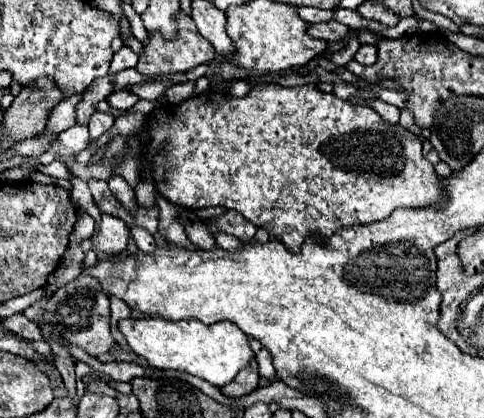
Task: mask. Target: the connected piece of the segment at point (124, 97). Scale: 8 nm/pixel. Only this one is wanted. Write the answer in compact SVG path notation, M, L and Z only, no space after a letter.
M115 91L115 93L111 93L111 95L107 97L107 103L109 103L111 107L123 109L123 111L131 109L137 101L139 101L139 97L137 97L135 93L131 93L131 91Z

